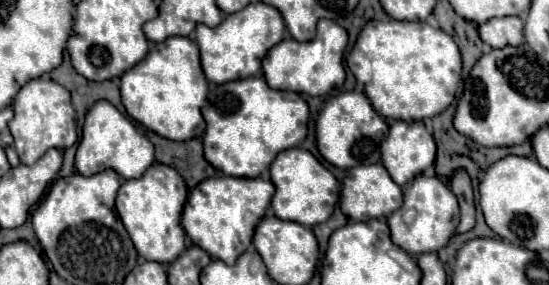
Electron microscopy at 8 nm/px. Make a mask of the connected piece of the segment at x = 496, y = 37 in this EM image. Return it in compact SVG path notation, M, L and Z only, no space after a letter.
M506 16L506 18L490 18L490 22L484 22L478 30L480 38L488 46L504 48L504 46L520 46L524 42L522 26L524 22L518 16Z

